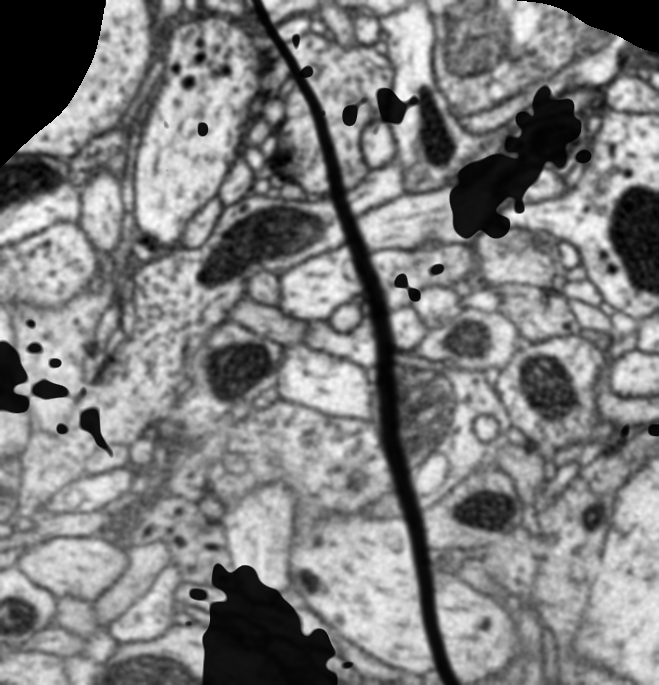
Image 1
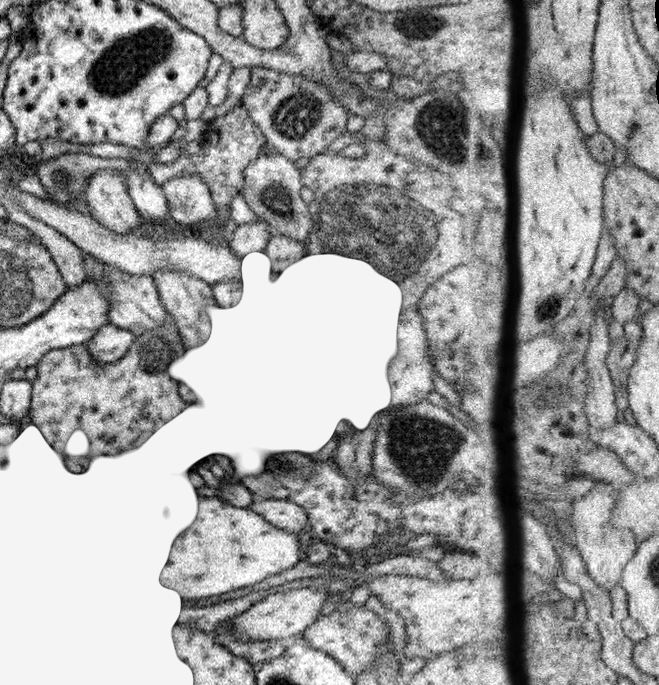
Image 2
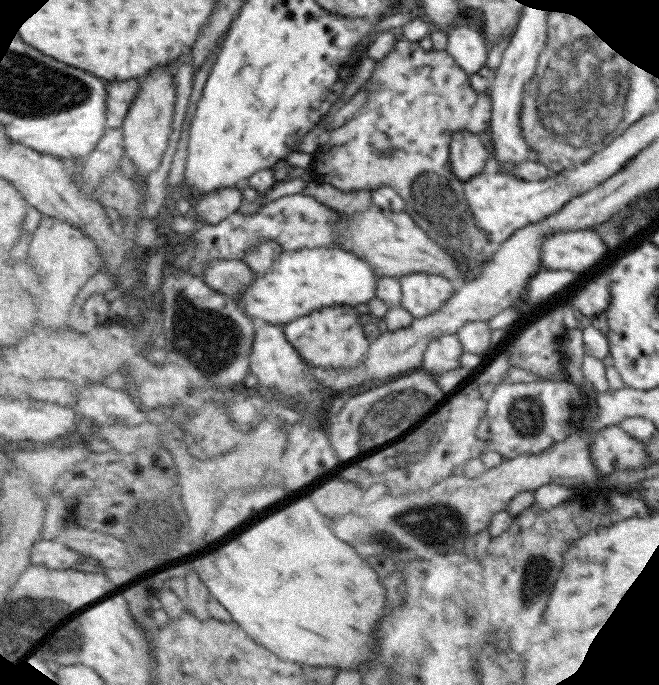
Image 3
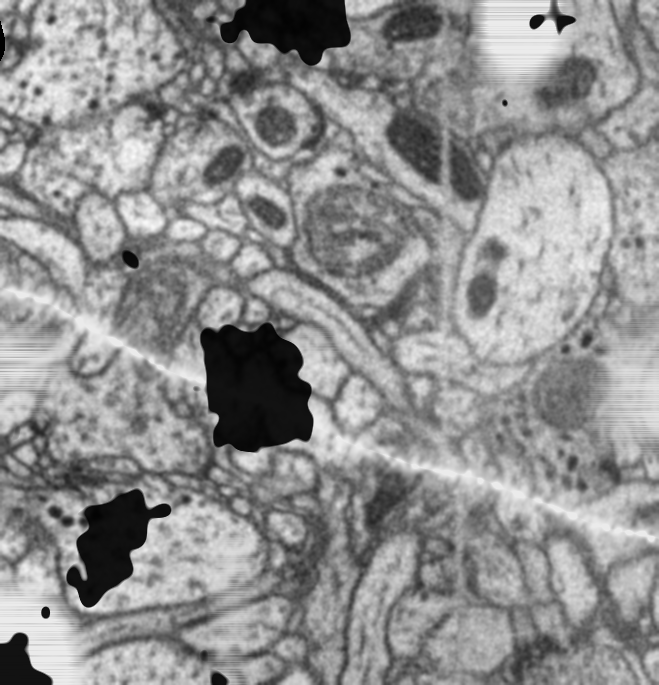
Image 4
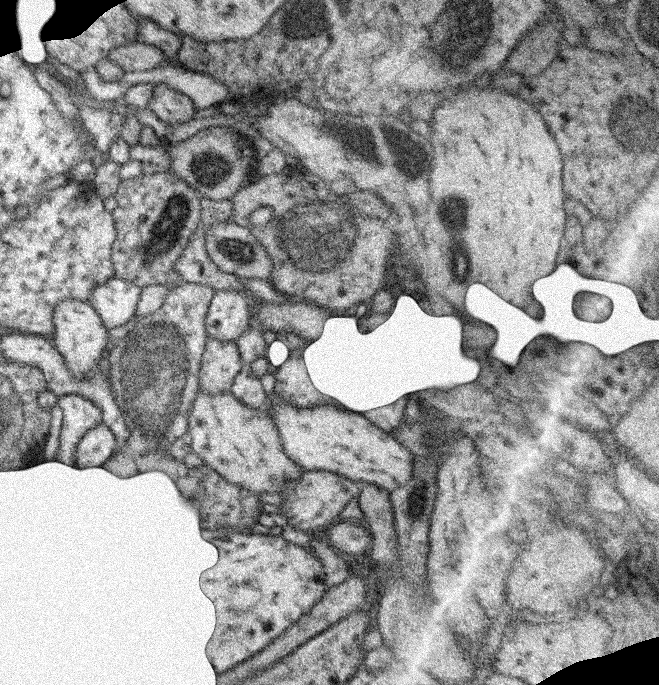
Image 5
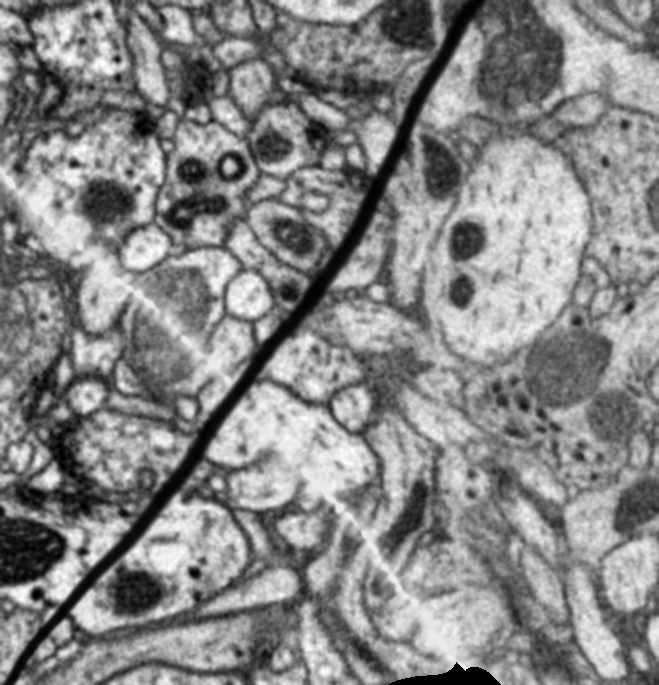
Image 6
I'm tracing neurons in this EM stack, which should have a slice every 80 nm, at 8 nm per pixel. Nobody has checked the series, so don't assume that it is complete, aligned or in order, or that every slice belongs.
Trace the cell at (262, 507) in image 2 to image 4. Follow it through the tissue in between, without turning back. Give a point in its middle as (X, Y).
(291, 530)

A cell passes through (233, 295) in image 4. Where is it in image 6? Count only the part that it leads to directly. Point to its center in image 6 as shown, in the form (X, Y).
(232, 341)

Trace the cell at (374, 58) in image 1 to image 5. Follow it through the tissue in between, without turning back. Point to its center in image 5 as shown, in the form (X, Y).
(153, 372)

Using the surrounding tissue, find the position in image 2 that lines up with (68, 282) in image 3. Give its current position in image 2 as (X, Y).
(453, 599)

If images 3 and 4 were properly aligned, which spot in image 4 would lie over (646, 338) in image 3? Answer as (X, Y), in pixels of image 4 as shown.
(145, 62)

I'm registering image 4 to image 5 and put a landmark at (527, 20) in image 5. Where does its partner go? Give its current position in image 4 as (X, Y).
(624, 100)

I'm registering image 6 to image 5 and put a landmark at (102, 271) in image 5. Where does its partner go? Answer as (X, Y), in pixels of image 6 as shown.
(140, 209)

